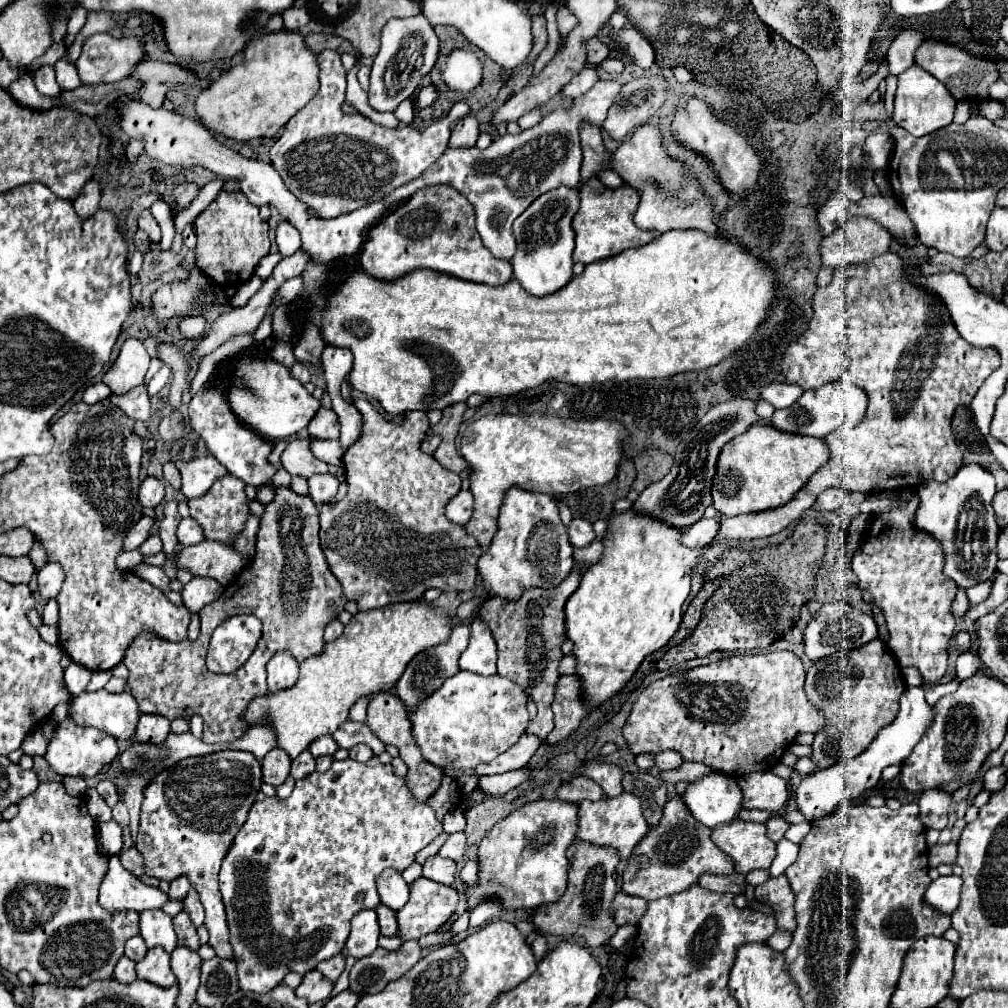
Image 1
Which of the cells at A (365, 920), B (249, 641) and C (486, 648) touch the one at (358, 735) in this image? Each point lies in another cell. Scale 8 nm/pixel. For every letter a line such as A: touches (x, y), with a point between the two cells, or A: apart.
A: apart
B: apart
C: apart

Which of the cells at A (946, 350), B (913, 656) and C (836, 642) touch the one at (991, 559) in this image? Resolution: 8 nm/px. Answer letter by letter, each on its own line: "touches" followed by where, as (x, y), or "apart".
A: touches (937, 481)
B: touches (932, 539)
C: apart

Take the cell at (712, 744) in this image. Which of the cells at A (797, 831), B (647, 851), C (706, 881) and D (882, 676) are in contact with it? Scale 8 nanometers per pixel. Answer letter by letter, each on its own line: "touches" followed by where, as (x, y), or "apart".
A: apart
B: apart
C: apart
D: touches (811, 701)

